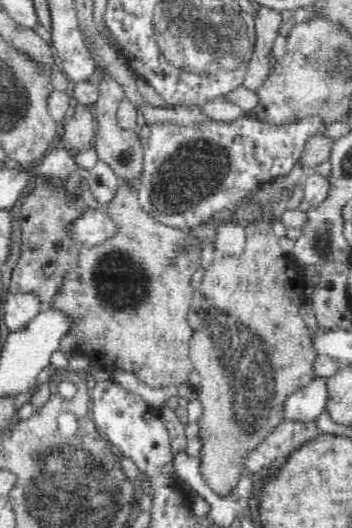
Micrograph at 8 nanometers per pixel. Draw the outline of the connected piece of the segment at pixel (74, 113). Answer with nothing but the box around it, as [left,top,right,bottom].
[61,103,96,151]

